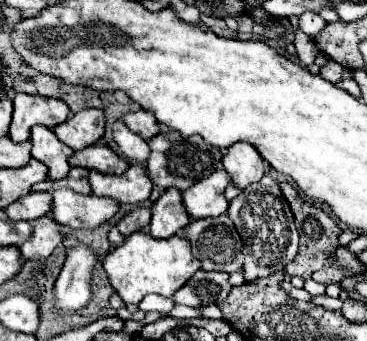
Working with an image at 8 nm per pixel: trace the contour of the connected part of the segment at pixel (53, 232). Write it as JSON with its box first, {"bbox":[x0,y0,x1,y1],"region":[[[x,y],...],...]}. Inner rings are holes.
{"bbox":[20,216,60,260],"region":[[[42,216],[34,220],[32,236],[20,246],[20,254],[24,256],[24,260],[46,260],[60,242],[60,224],[56,224],[48,216]]]}

